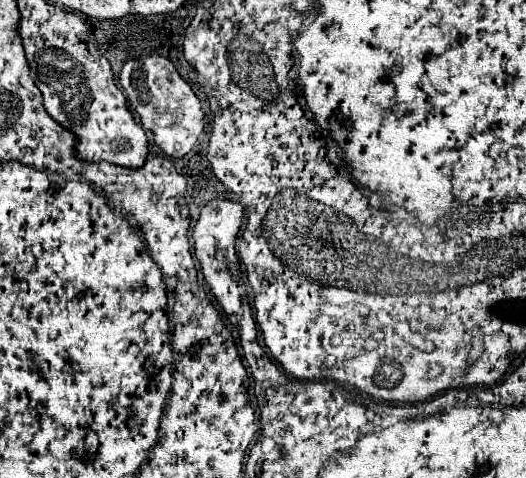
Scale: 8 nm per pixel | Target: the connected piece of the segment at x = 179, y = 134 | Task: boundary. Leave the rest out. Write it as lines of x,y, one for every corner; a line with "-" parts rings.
153,54
140,60
128,60
122,68
120,84
132,108
140,116
142,126
154,134
156,146
172,158
186,156
204,130
204,112
192,88
178,76
174,64
165,56

